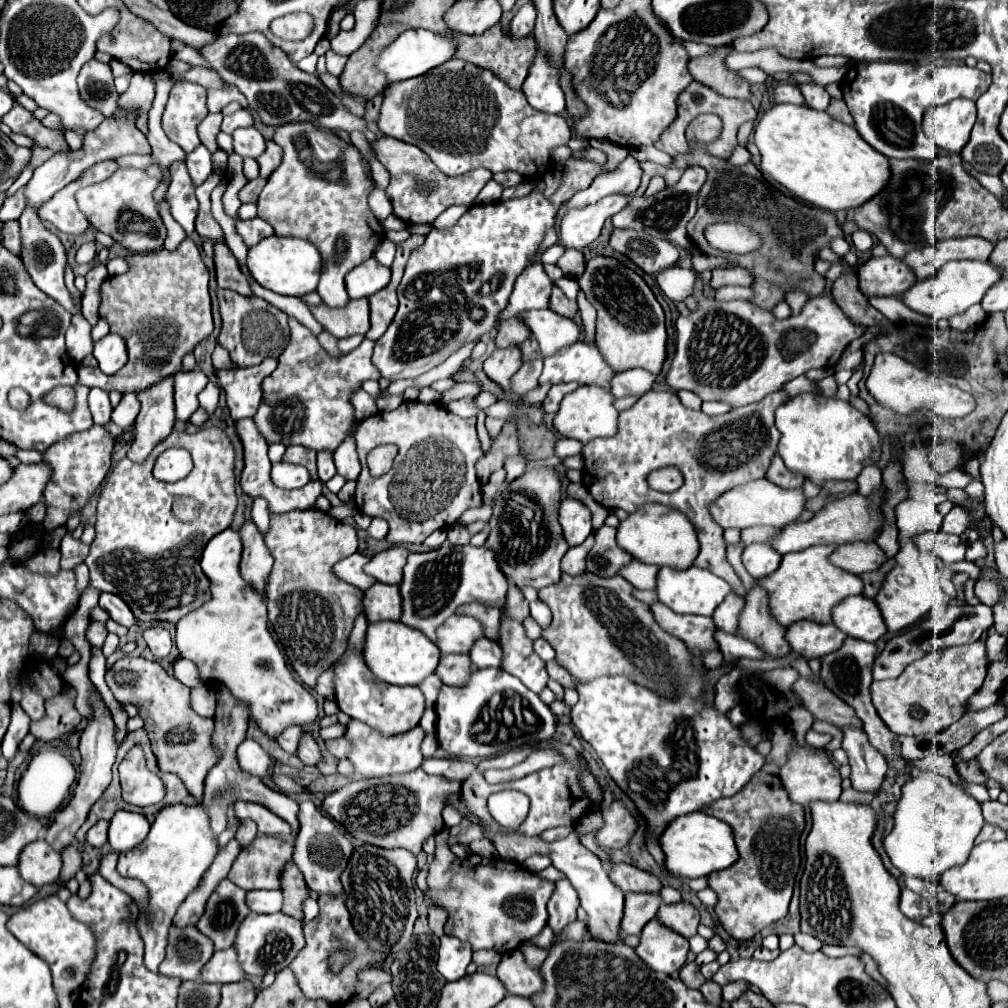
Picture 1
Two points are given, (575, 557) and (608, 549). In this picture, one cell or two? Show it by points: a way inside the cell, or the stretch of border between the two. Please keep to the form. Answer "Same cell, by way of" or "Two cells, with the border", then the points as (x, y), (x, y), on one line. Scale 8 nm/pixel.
Two cells, with the border (585, 573), (586, 560), (588, 554), (590, 553), (590, 550), (593, 548), (593, 545), (595, 544), (595, 531)

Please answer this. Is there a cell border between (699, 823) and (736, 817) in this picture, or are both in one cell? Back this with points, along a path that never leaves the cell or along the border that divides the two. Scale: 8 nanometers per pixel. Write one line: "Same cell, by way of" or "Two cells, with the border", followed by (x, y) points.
Two cells, with the border (701, 811), (730, 825), (739, 854), (739, 858), (734, 864), (728, 866), (725, 870), (712, 872), (708, 877)

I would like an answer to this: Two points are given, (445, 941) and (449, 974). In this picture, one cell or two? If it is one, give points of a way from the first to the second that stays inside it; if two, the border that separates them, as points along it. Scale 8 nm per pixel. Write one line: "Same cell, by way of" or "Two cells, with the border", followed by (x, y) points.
Same cell, by way of (454, 961)

